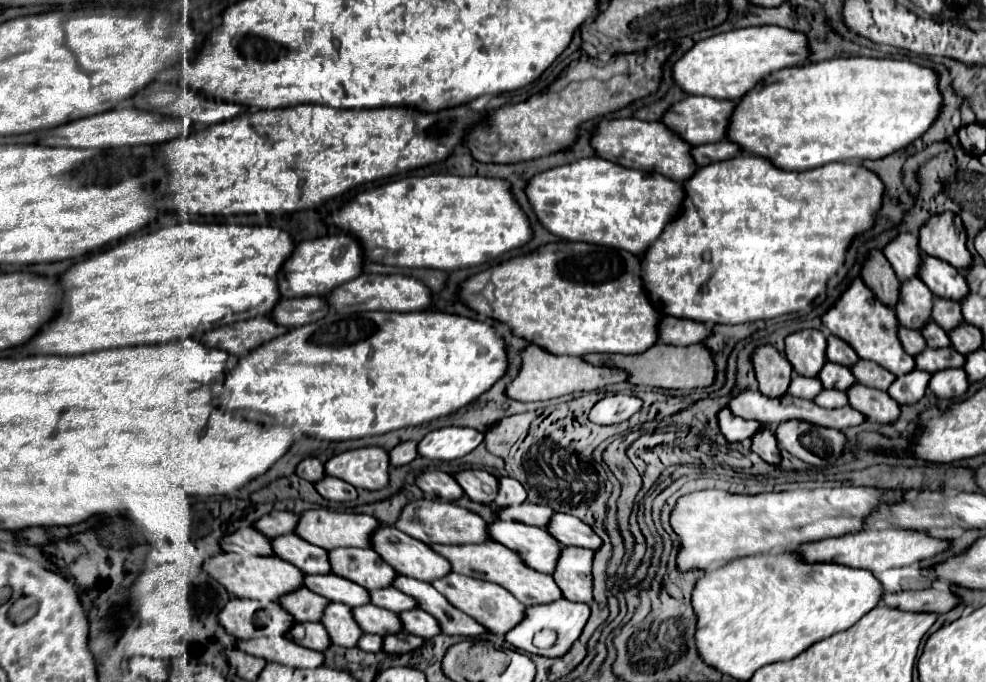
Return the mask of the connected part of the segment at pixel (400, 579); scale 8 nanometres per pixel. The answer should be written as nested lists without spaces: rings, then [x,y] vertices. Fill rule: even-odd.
[[[398,575],[394,581],[394,587],[418,599],[418,607],[430,613],[440,623],[442,633],[460,635],[460,637],[478,637],[486,633],[486,627],[470,619],[470,615],[464,615],[462,611],[454,609],[430,583]]]

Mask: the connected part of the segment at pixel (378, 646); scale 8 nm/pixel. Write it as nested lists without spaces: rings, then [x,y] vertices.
[[[362,635],[358,647],[360,647],[362,651],[380,653],[380,651],[382,651],[382,637],[380,637],[380,635]]]

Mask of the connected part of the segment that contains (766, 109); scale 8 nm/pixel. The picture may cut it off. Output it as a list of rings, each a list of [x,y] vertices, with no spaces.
[[[838,57],[820,63],[806,63],[802,67],[780,69],[768,75],[746,93],[730,119],[728,139],[740,143],[748,153],[770,159],[774,165],[788,171],[806,171],[832,161],[852,159],[882,159],[912,145],[938,119],[944,97],[940,91],[940,75],[912,61],[896,59],[868,59],[868,57]]]

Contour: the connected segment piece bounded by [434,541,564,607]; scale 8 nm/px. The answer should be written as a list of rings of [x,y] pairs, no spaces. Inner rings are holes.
[[[486,541],[486,543],[478,543],[478,545],[434,545],[434,551],[452,563],[454,573],[462,573],[468,577],[498,583],[504,589],[508,589],[526,607],[546,605],[546,603],[552,603],[552,601],[558,601],[564,597],[562,591],[558,591],[552,575],[534,571],[532,567],[526,567],[526,563],[522,563],[518,553],[510,551],[508,547],[504,547],[496,541]]]

